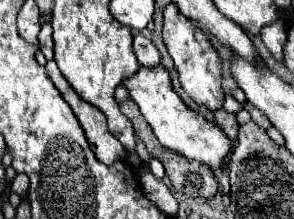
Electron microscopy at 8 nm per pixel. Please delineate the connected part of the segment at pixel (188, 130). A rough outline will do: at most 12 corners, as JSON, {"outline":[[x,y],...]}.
{"outline":[[164,66],[122,86],[164,148],[212,166],[230,192],[226,134],[184,106]]}

